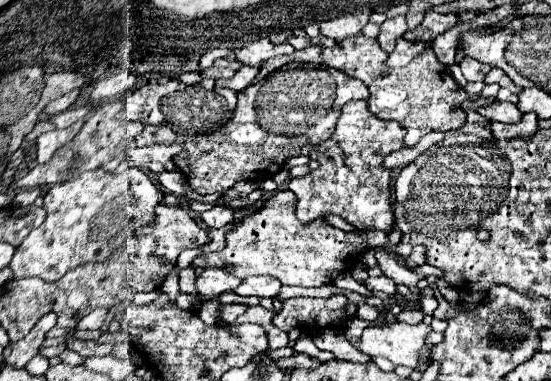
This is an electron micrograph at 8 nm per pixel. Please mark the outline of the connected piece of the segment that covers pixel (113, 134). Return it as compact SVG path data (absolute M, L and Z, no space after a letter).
M118 99L114 103L108 103L100 107L94 115L90 115L80 129L80 133L64 147L64 153L56 153L48 163L36 165L26 177L16 181L18 189L26 187L44 187L44 185L54 185L60 181L70 181L74 175L80 171L90 171L90 169L104 169L104 171L116 171L116 167L126 159L126 151L134 145L136 135L142 131L140 121L120 121L116 119L116 113L122 109L124 101Z

